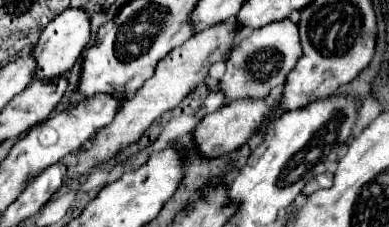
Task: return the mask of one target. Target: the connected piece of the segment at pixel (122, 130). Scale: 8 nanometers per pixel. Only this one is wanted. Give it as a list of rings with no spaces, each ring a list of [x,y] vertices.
[[[231,21],[231,23],[217,23],[205,31],[195,33],[189,41],[185,41],[181,47],[173,49],[171,53],[167,53],[167,57],[163,57],[157,63],[155,75],[145,81],[145,85],[135,93],[133,99],[123,101],[123,109],[119,109],[117,117],[113,119],[111,125],[107,125],[105,129],[101,129],[95,139],[93,139],[93,147],[89,151],[81,151],[77,153],[77,167],[69,169],[69,177],[81,177],[85,173],[89,173],[93,167],[101,165],[103,161],[111,159],[117,155],[119,149],[135,143],[143,131],[155,121],[159,119],[163,113],[175,109],[201,81],[205,81],[207,71],[213,63],[225,61],[231,53],[231,49],[237,45],[239,35],[243,33],[243,25],[239,21]]]

